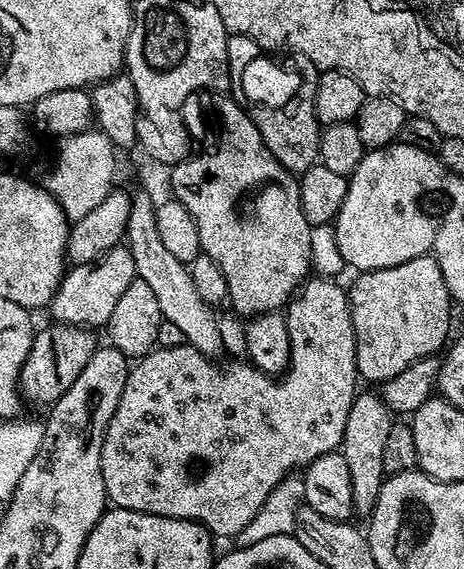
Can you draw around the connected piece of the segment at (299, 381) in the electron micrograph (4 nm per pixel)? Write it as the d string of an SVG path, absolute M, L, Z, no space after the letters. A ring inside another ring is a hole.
M318 275L312 276L291 298L285 309L287 330L291 336L291 364L286 373L275 376L262 373L258 367L246 360L235 361L224 369L218 369L216 362L197 351L189 344L181 344L168 349L154 348L144 357L138 358L128 368L125 379L125 391L121 391L121 403L117 403L117 411L113 411L113 419L109 419L109 427L105 431L105 443L101 447L101 475L105 479L105 491L108 502L116 509L141 511L149 515L172 517L182 521L195 521L203 525L216 538L229 537L235 539L249 523L265 499L281 483L283 477L292 470L302 470L326 453L336 452L343 444L345 423L349 420L349 411L353 407L357 390L361 385L357 359L355 358L355 332L351 318L351 303L346 288L339 286L340 282Z

